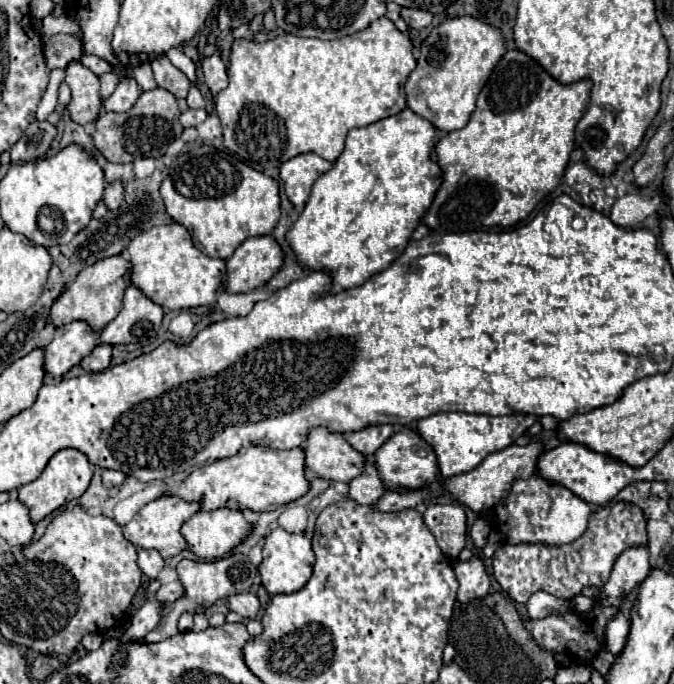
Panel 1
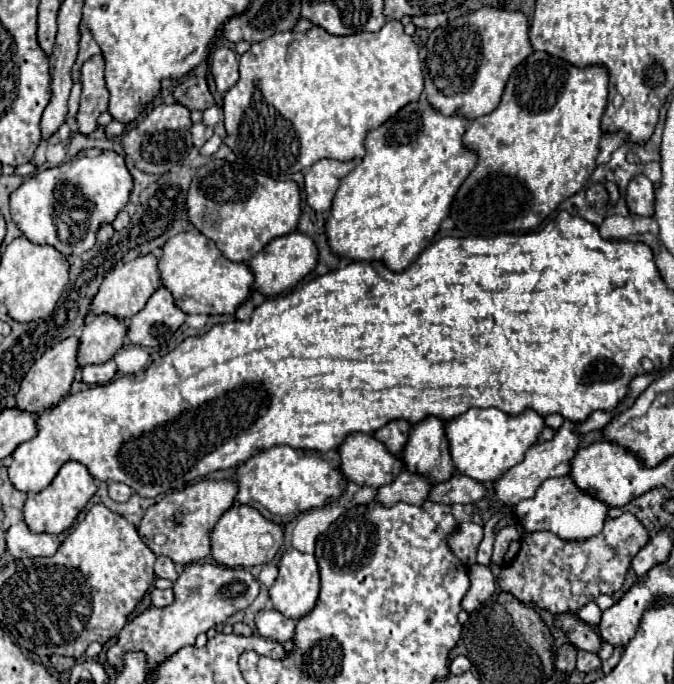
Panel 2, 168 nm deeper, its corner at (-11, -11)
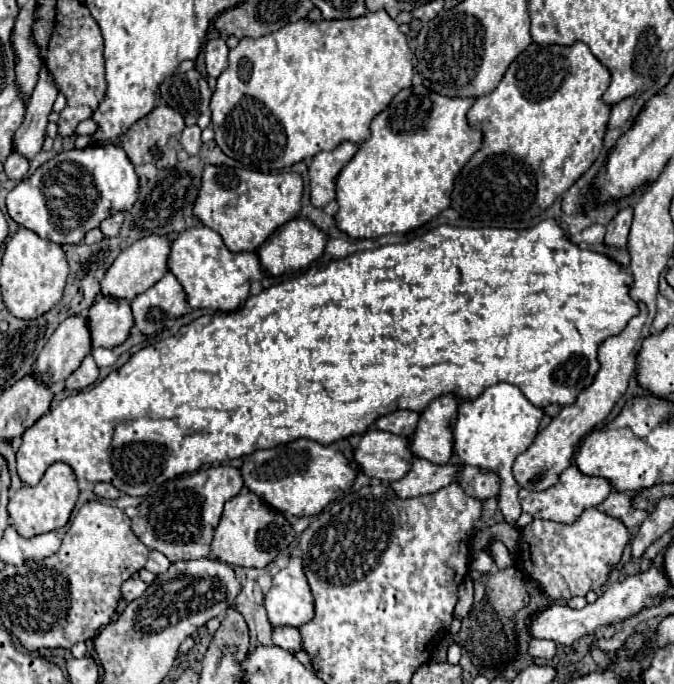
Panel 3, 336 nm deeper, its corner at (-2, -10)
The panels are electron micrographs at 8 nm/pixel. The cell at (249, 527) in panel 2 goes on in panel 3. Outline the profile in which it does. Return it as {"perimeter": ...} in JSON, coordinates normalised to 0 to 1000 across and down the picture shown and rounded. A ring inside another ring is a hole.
{"perimeter":[[[361,716],[349,728],[334,737],[331,757],[319,775],[313,804],[322,819],[343,825],[343,827],[364,827],[364,830],[393,830],[408,813],[429,801],[438,792],[438,775],[426,763],[426,757],[393,737],[378,719]]]}

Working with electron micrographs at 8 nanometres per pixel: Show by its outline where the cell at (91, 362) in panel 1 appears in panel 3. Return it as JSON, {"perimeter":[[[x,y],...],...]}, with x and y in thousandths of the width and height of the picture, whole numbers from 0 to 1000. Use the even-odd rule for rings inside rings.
{"perimeter":[[[132,518],[123,526],[123,532],[96,556],[96,564],[99,564],[99,570],[123,570],[123,567],[135,564],[144,556],[144,550],[147,550],[147,538],[144,538],[138,520]]]}

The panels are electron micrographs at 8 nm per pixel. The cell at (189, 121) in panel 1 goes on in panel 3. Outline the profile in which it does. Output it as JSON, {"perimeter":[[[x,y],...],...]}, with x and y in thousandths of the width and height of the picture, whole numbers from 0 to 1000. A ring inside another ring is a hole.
{"perimeter":[[[277,184],[274,190],[272,190],[272,196],[269,196],[269,211],[272,211],[272,216],[274,216],[274,222],[280,225],[280,228],[289,228],[289,225],[295,225],[295,219],[298,219],[298,187],[295,184]]]}

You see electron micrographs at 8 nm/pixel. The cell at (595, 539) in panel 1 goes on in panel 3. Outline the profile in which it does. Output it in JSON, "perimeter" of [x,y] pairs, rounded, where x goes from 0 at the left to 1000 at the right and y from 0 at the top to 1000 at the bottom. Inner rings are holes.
{"perimeter":[[[871,743],[850,766],[818,760],[791,760],[782,766],[773,778],[764,825],[785,845],[797,848],[818,877],[844,877],[847,871],[868,871],[874,863],[892,860],[904,836],[918,825],[930,792],[933,778],[921,760],[886,743]]]}

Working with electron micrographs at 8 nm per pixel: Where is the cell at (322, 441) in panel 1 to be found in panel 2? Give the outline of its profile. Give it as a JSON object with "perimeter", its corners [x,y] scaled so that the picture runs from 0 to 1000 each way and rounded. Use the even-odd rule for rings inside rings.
{"perimeter":[[[519,633],[501,654],[504,662],[504,692],[513,703],[537,712],[567,712],[579,706],[596,686],[596,674],[579,665],[564,645],[552,636]]]}

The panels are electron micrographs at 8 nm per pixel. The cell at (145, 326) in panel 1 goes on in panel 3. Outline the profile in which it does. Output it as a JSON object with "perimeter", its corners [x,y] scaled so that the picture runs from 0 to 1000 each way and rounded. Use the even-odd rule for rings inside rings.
{"perimeter":[[[248,398],[227,421],[194,439],[200,477],[212,488],[233,488],[245,480],[248,468],[272,462],[277,447],[277,430],[257,398]]]}

